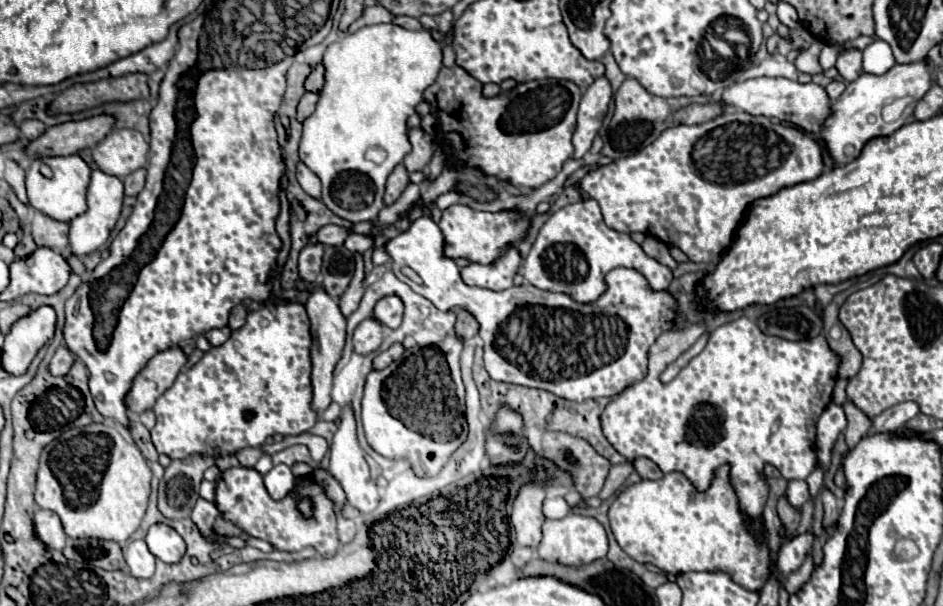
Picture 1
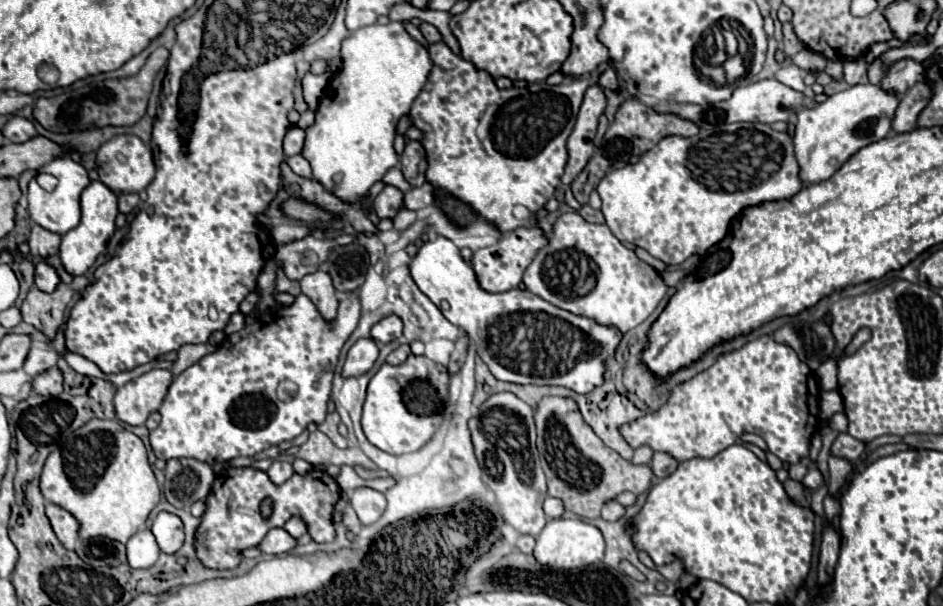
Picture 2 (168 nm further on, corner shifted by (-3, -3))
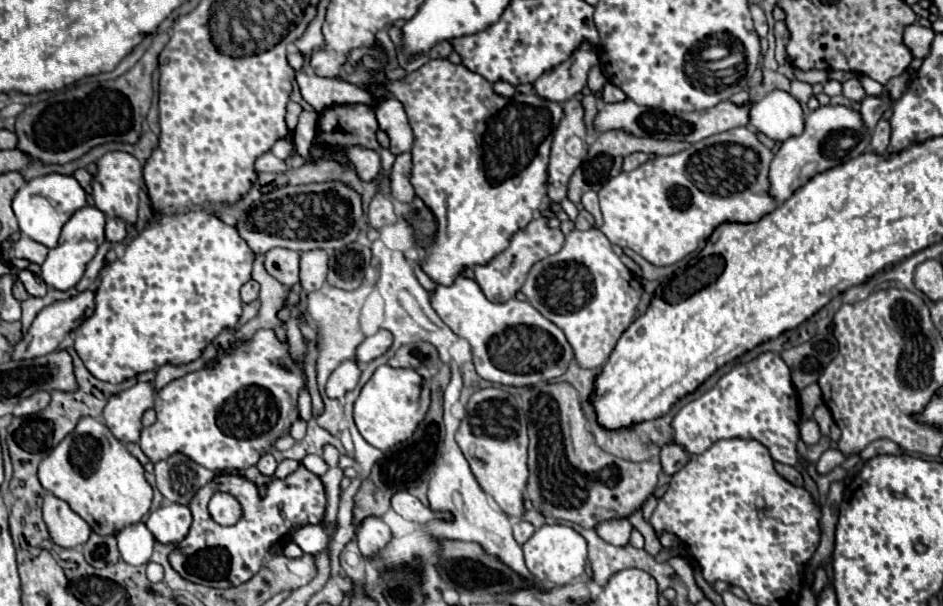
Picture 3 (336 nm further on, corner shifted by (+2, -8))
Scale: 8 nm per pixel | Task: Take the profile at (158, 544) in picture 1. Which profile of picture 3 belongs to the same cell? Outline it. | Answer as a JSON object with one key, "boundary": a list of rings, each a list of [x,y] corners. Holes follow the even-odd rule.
{"boundary":[[[165,502],[149,514],[149,520],[145,524],[161,544],[177,544],[187,536],[191,522],[193,516],[189,506]]]}

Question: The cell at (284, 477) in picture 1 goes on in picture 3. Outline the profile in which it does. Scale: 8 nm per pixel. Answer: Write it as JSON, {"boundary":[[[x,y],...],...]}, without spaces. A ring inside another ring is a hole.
{"boundary":[[[267,452],[267,454],[263,454],[261,458],[259,458],[259,462],[255,464],[263,474],[267,474],[267,476],[271,476],[273,472],[275,472],[275,468],[277,468],[277,462],[275,462],[275,458]]]}

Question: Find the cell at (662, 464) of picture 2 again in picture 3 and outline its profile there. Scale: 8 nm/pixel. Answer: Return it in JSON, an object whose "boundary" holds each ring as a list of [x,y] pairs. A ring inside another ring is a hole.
{"boundary":[[[669,444],[669,446],[665,446],[665,450],[661,450],[659,460],[661,460],[663,472],[675,474],[689,462],[689,454],[681,444]]]}

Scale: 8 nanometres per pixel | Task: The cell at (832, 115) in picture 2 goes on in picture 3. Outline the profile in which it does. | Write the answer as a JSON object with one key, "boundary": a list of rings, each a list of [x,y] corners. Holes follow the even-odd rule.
{"boundary":[[[821,106],[805,118],[805,132],[781,144],[769,166],[769,196],[783,204],[797,188],[809,182],[815,174],[841,166],[869,150],[871,132],[861,126],[857,112],[847,106]]]}

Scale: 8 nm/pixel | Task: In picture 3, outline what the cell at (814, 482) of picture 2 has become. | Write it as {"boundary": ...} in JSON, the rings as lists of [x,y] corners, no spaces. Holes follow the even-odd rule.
{"boundary":[[[829,448],[829,450],[823,452],[823,456],[819,458],[819,462],[817,462],[817,470],[819,470],[821,474],[827,474],[827,472],[833,470],[835,466],[841,466],[845,460],[847,460],[847,456],[845,456],[841,450],[837,450],[837,448]]]}

